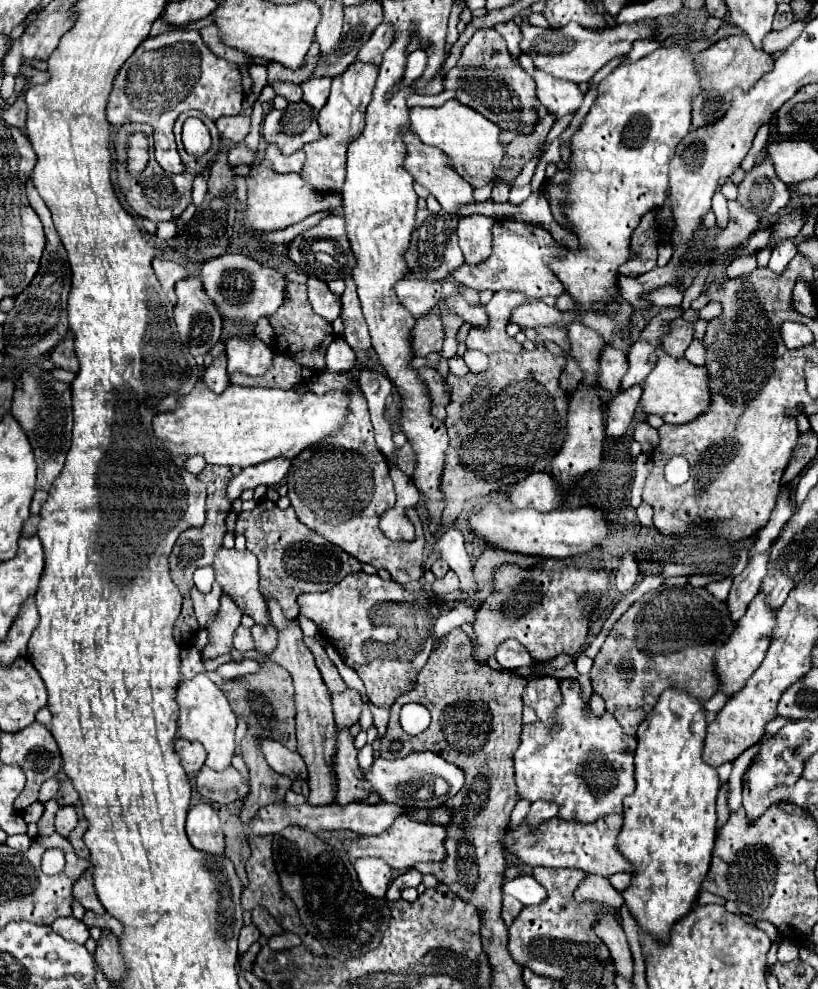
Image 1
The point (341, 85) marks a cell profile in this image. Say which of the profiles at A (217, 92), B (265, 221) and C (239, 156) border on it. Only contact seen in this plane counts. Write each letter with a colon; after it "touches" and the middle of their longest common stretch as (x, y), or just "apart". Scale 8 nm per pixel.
A: apart
B: touches (315, 187)
C: apart

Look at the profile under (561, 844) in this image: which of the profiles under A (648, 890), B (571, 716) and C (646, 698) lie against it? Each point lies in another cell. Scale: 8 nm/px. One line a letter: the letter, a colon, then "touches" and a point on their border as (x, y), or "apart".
A: touches (617, 847)
B: touches (588, 822)
C: apart

